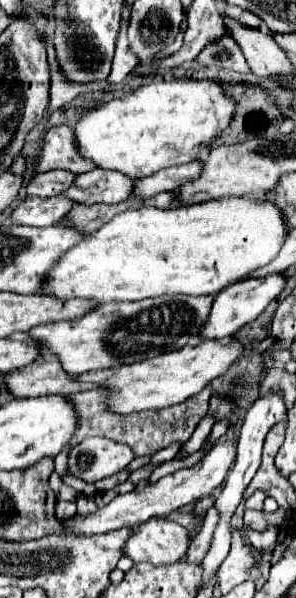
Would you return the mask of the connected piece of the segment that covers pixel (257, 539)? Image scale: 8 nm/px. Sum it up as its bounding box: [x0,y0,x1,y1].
[246,528,278,554]

